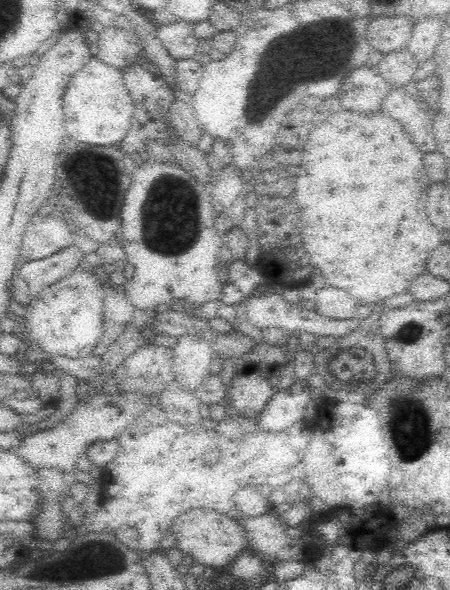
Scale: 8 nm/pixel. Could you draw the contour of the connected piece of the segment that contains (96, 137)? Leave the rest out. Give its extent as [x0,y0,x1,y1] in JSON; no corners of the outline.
[63,57,135,146]

